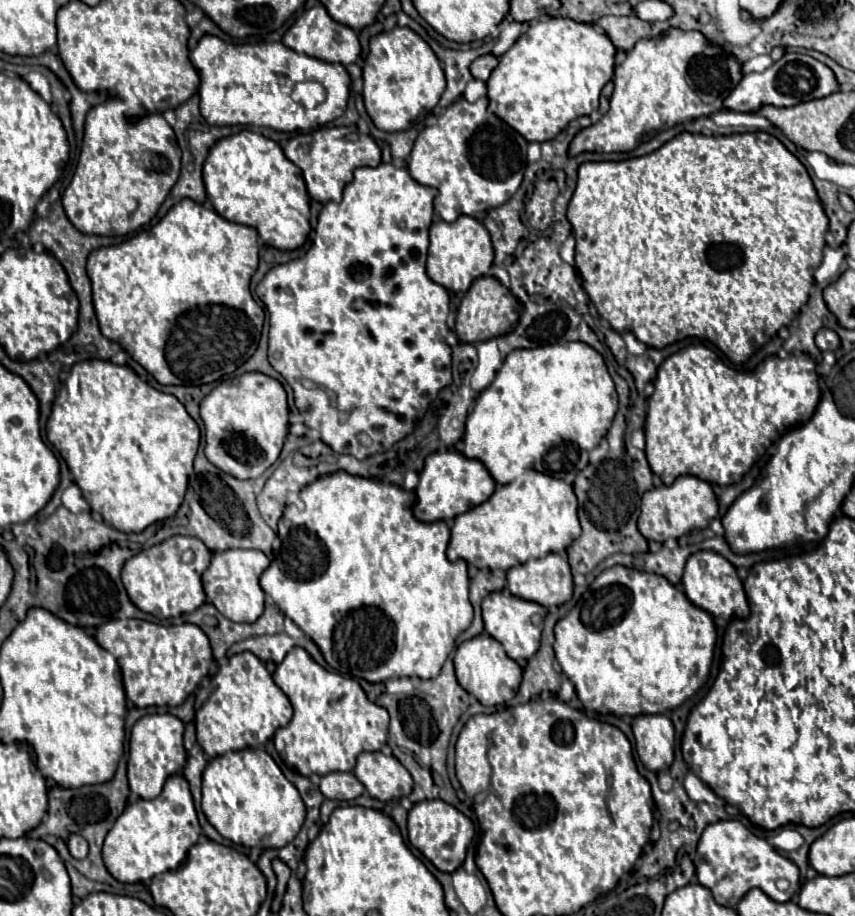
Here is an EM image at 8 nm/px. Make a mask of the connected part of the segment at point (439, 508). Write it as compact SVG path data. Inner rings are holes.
M453 449L431 453L425 459L425 467L419 477L421 479L415 489L417 505L413 509L419 521L451 521L455 519L455 515L461 515L463 511L487 501L495 491L495 479L487 471L487 467L479 459L469 459Z

